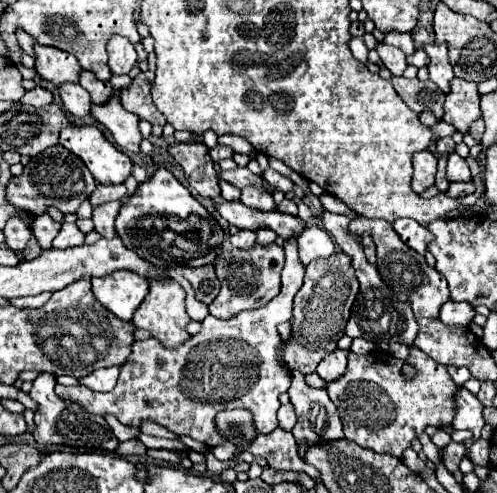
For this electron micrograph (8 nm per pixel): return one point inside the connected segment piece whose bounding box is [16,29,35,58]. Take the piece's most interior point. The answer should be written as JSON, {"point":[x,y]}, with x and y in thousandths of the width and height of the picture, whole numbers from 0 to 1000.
{"point":[52,85]}

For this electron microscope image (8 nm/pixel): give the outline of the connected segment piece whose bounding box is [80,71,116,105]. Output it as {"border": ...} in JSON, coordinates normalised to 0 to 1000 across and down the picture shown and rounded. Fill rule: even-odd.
{"border":[[[165,144],[165,152],[161,152],[161,172],[181,189],[185,209],[193,209],[193,213],[217,209],[217,201],[233,189],[233,181],[225,176],[221,164],[201,164],[201,160],[193,160],[181,144]]]}

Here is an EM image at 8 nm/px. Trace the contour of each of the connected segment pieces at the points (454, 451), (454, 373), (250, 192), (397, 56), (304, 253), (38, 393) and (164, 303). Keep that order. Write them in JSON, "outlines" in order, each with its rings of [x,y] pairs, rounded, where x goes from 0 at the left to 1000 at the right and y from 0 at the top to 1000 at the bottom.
{"outlines":[[[[909,895],[905,903],[897,903],[897,911],[893,911],[893,943],[897,943],[897,951],[905,959],[913,959],[922,951],[922,939],[934,931],[934,919],[938,919],[934,899],[913,899]]],[[[901,744],[901,757],[918,781],[934,781],[946,769],[946,753],[934,744]]],[[[495,379],[483,396],[483,408],[499,420],[511,420],[511,424],[523,424],[523,428],[547,428],[555,424],[551,408],[547,408],[547,396],[535,387],[535,383],[515,383],[515,379]]],[[[765,87],[765,91],[757,95],[757,103],[761,103],[761,112],[765,112],[765,124],[773,128],[773,136],[777,136],[789,152],[809,152],[809,148],[813,148],[813,140],[817,140],[821,128],[817,128],[817,112],[813,112],[805,99]]],[[[616,456],[600,481],[600,513],[604,513],[604,529],[612,538],[620,538],[624,529],[632,529],[640,521],[668,517],[672,513],[672,489],[640,456]]],[[[80,757],[68,773],[68,785],[60,793],[60,805],[72,813],[72,838],[68,838],[68,890],[80,903],[141,903],[149,911],[205,911],[213,919],[229,919],[237,907],[237,890],[229,886],[221,862],[209,854],[209,846],[201,842],[185,842],[185,838],[169,838],[161,834],[137,834],[129,809],[121,809],[109,797],[113,785],[113,765],[97,761],[97,757]]],[[[306,566],[302,570],[302,590],[294,598],[294,606],[282,615],[282,623],[270,635],[270,655],[278,667],[294,667],[306,675],[306,684],[322,688],[322,696],[330,696],[330,704],[358,704],[362,696],[370,696],[382,680],[374,675],[374,659],[382,655],[382,643],[374,635],[370,623],[370,586],[362,582],[362,574],[338,566],[338,570],[322,570],[322,566]]]]}

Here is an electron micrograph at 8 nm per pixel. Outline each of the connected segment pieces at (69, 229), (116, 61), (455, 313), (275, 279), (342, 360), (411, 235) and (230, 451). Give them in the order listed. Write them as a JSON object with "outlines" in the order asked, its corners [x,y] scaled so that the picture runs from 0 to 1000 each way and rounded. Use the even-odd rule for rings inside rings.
{"outlines":[[[[125,452],[117,481],[109,485],[113,505],[141,505],[169,493],[169,473],[153,460],[153,452]]],[[[241,71],[225,75],[213,87],[213,103],[217,103],[217,136],[229,152],[262,148],[262,140],[278,124],[278,112],[274,112],[270,95],[258,87],[258,79],[249,79]]],[[[897,611],[889,623],[885,623],[885,647],[901,659],[946,659],[950,655],[950,643],[954,643],[954,623],[946,615],[918,615],[918,611]]],[[[555,493],[511,497],[507,505],[463,505],[447,509],[431,525],[431,546],[443,570],[443,594],[427,619],[419,619],[423,639],[439,647],[463,647],[495,627],[531,623],[563,594],[563,550],[571,542],[571,505]]],[[[684,708],[660,716],[660,720],[644,732],[644,740],[636,744],[636,757],[640,757],[656,777],[684,769],[696,753],[700,716],[704,716],[704,712],[684,712]]],[[[797,444],[793,465],[825,505],[833,505],[845,517],[857,513],[857,501],[869,489],[869,473],[853,456],[837,452],[833,444]]],[[[453,897],[431,907],[431,911],[427,911],[427,919],[431,919],[443,935],[459,935],[471,923],[471,911],[475,911],[475,907],[467,907],[463,897]]]]}

